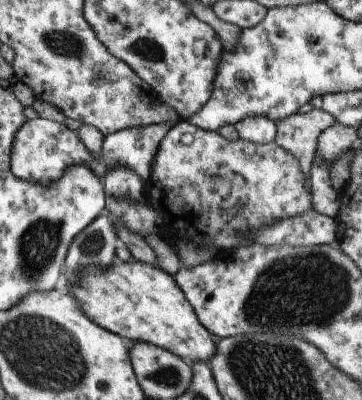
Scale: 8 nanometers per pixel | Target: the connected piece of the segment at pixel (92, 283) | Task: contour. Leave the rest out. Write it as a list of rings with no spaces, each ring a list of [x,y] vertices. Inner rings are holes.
[[[100,214],[78,232],[68,246],[63,262],[63,278],[69,286],[70,295],[78,302],[82,313],[105,330],[129,341],[143,341],[157,345],[170,350],[189,363],[210,360],[215,352],[215,343],[209,336],[211,332],[199,322],[175,277],[155,264],[147,264],[133,258],[128,262],[119,260],[115,255],[115,249],[120,243],[113,224],[109,224],[107,217]]]

